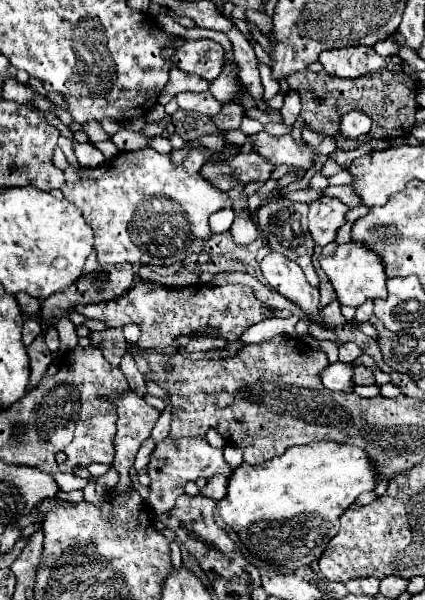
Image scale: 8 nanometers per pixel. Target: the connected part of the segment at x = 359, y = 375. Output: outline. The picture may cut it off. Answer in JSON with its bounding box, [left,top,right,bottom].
[354,365,374,385]

